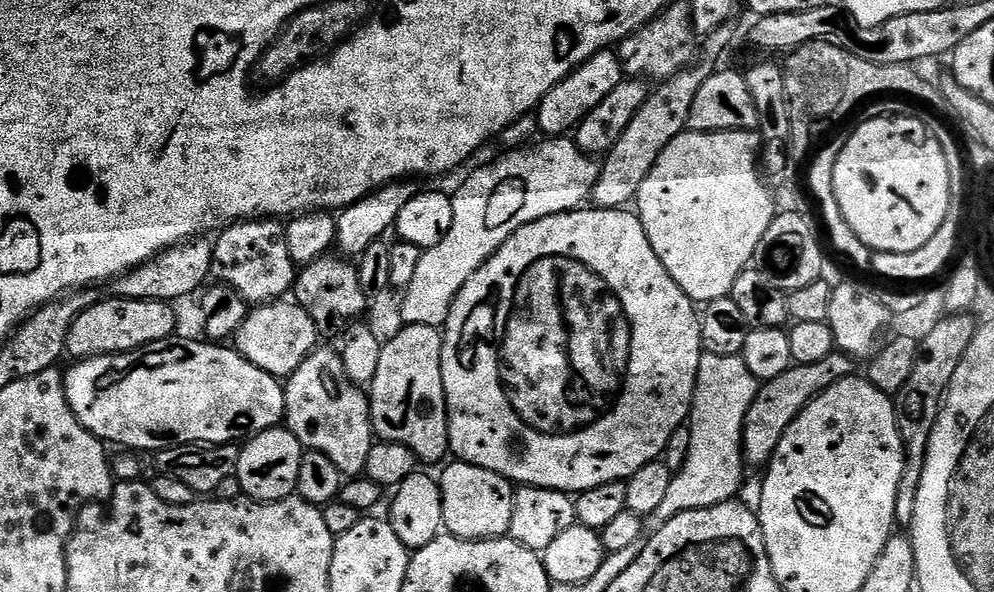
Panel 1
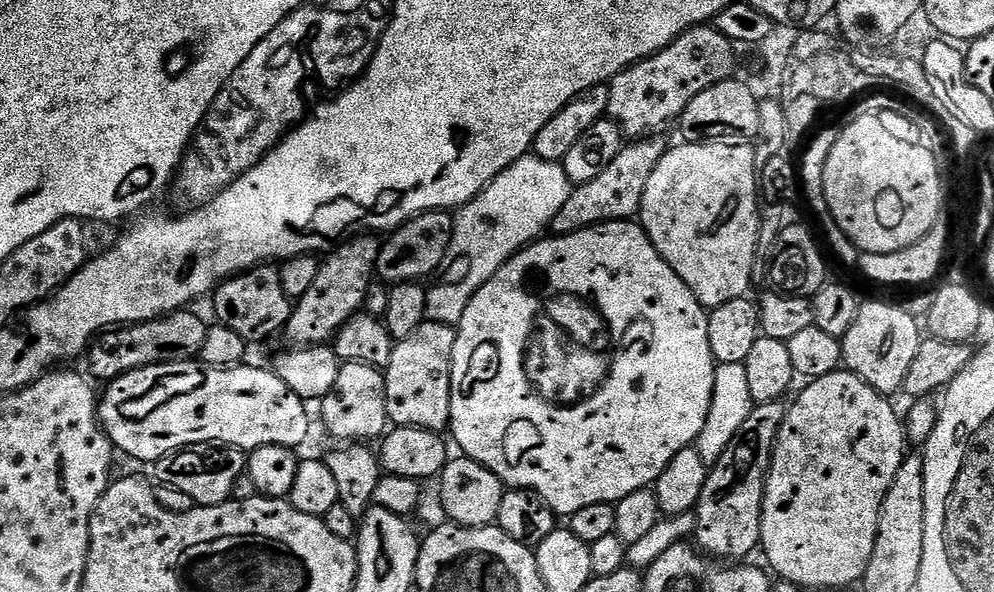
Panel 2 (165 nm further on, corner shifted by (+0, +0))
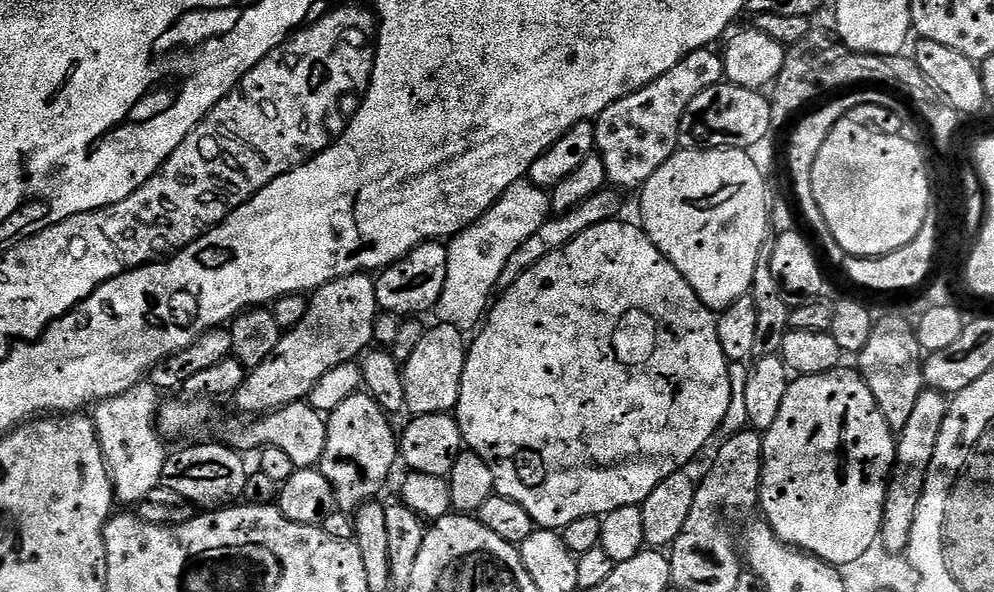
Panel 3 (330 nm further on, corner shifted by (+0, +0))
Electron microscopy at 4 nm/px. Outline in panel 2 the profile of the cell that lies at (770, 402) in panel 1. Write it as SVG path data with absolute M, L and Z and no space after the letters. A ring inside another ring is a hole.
M779 400L756 404L750 418L742 422L742 430L730 438L730 446L726 446L718 462L709 467L706 486L702 486L700 500L694 509L694 544L701 553L724 562L740 562L748 558L755 548L757 551L761 547L764 481L772 467L772 450L776 446L776 435L780 432L785 411L785 405Z

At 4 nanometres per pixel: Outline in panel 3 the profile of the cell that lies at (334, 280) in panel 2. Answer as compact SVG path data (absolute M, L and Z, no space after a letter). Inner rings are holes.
M359 272L326 282L311 293L306 318L302 318L298 326L287 329L281 335L278 346L274 346L274 354L245 375L243 386L236 391L234 403L244 412L252 412L248 414L267 414L277 408L307 401L310 390L318 386L318 378L322 378L322 374L334 370L334 366L353 363L357 357L369 351L377 315L376 282L369 273Z

